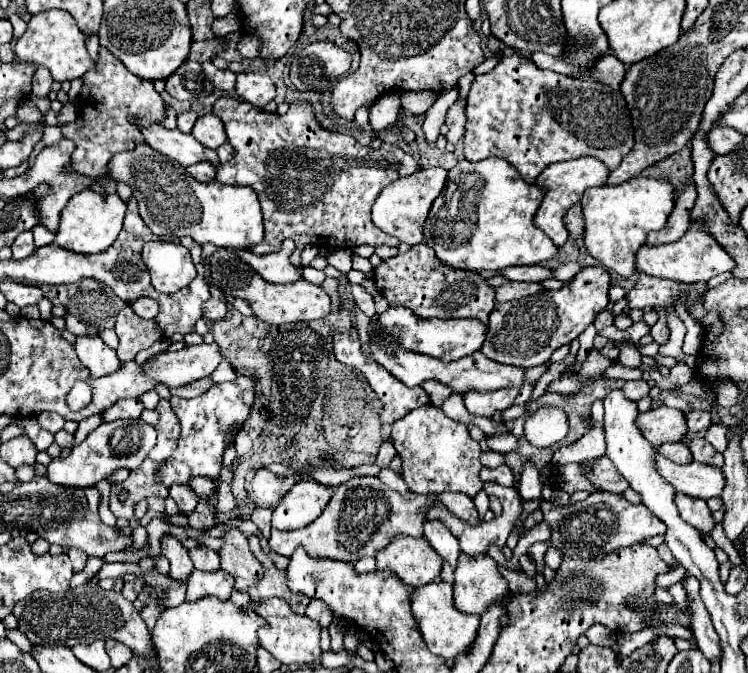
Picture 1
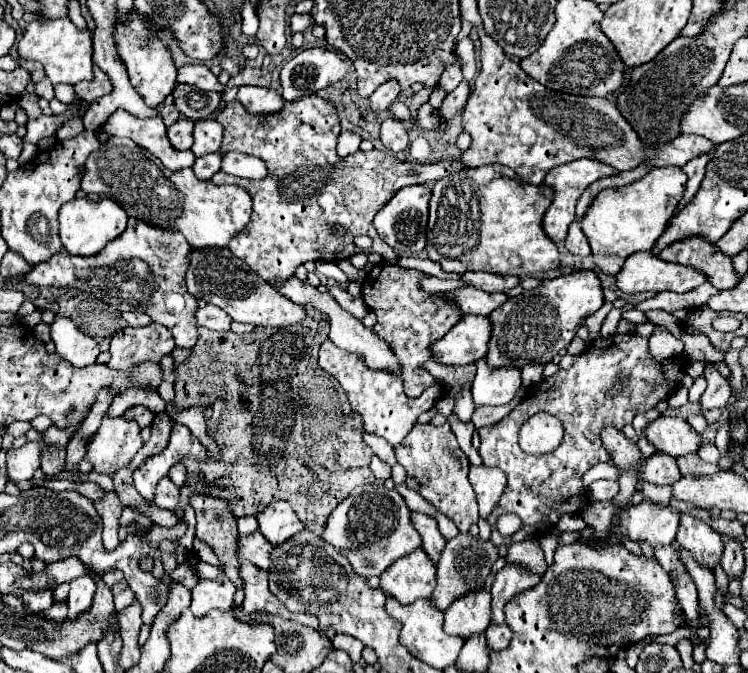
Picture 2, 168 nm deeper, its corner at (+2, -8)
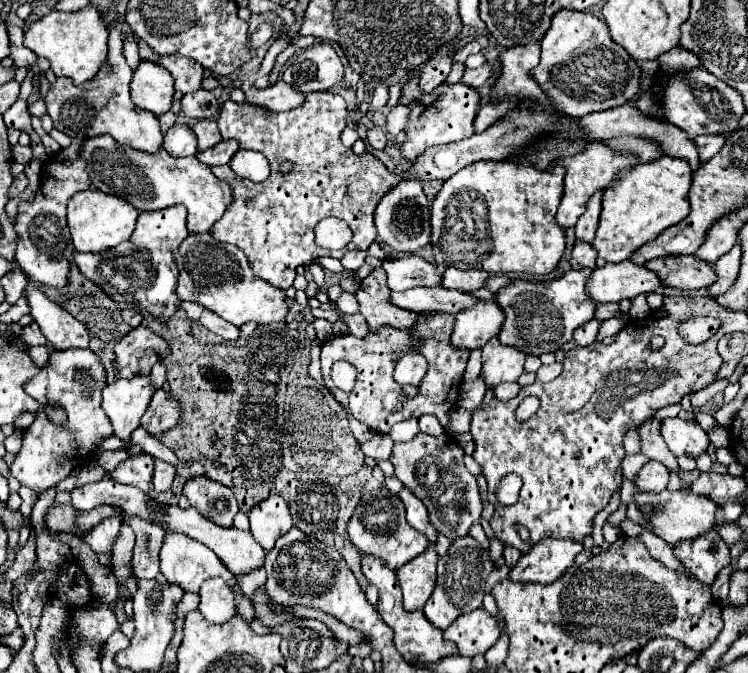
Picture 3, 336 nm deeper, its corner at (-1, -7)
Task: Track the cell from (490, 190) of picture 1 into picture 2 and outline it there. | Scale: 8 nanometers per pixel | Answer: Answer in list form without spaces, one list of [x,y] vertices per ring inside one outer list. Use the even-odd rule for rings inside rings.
[[[502,165],[466,167],[448,175],[432,187],[430,221],[428,221],[428,257],[442,265],[444,271],[488,271],[500,275],[526,277],[540,271],[550,271],[560,265],[558,247],[542,229],[542,217],[552,203],[552,189],[548,185],[524,183],[512,169]]]

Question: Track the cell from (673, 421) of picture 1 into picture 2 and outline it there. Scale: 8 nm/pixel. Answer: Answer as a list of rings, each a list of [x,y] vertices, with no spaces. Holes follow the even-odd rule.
[[[660,415],[644,429],[644,435],[658,451],[670,457],[696,453],[702,441],[686,419],[674,415]]]

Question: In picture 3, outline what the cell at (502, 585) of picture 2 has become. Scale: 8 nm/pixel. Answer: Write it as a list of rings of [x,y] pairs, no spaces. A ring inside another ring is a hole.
[[[545,538],[545,542],[537,542],[537,546],[533,546],[527,554],[519,558],[519,562],[509,572],[509,580],[523,584],[551,584],[569,566],[573,566],[575,556],[581,552],[581,542],[561,542]]]

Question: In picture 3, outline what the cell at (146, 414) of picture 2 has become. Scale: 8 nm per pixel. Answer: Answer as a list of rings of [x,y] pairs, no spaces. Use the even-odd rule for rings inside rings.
[[[157,390],[151,398],[147,412],[141,418],[141,426],[145,426],[147,432],[157,436],[157,434],[163,434],[165,430],[169,430],[171,426],[175,426],[179,420],[179,414],[181,412],[179,412],[177,402],[173,402],[173,398],[169,398],[169,394],[165,394],[165,390]]]

